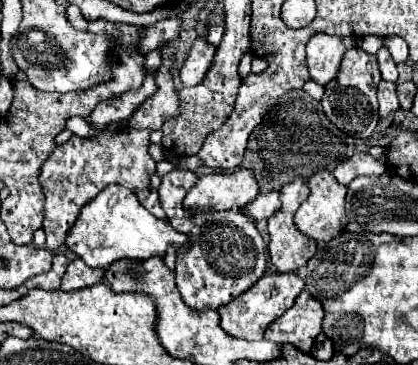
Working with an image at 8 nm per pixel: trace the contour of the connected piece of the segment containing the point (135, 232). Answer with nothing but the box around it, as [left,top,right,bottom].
[66,185,188,269]

